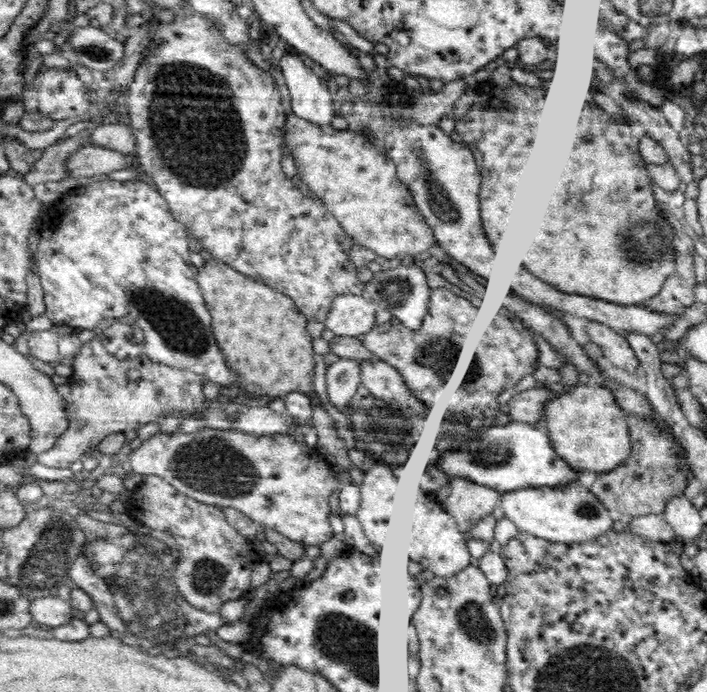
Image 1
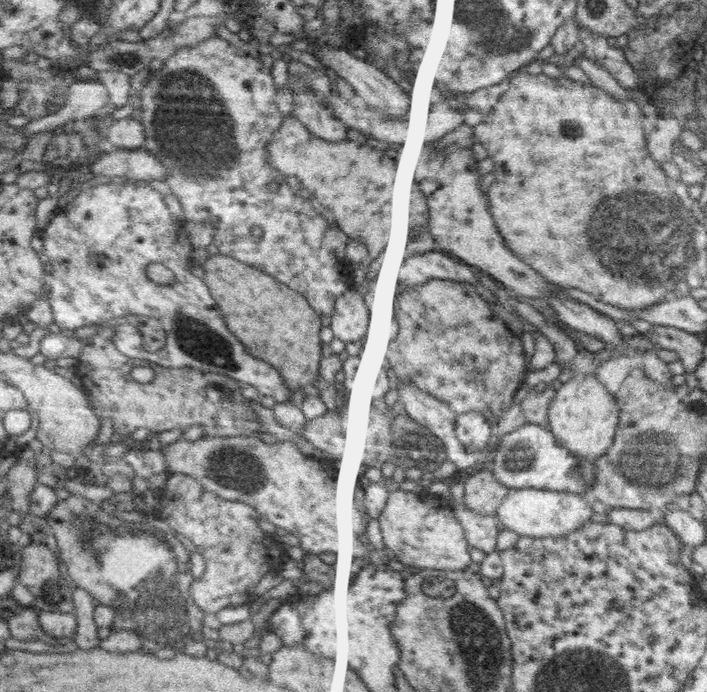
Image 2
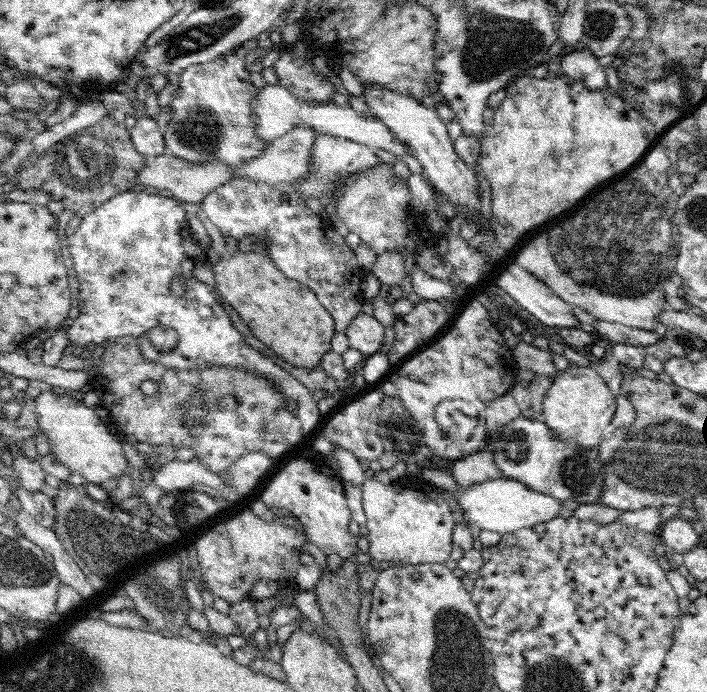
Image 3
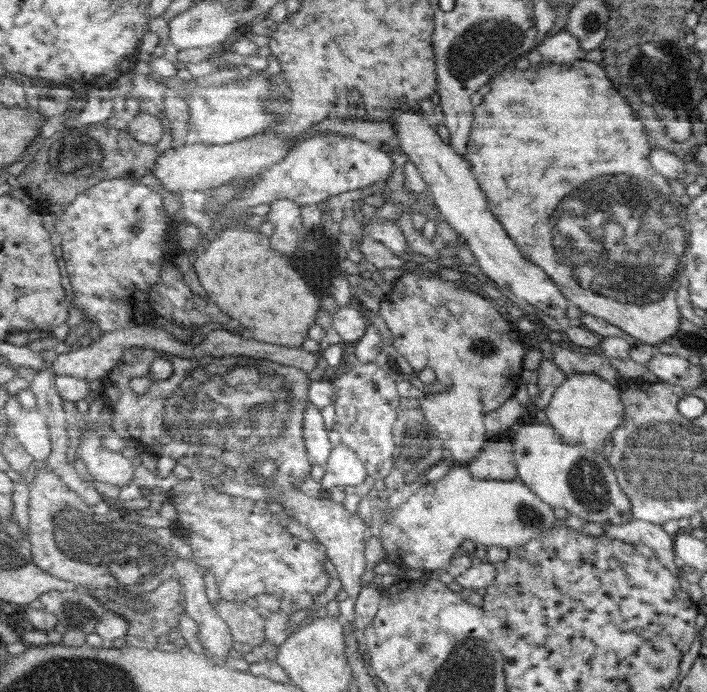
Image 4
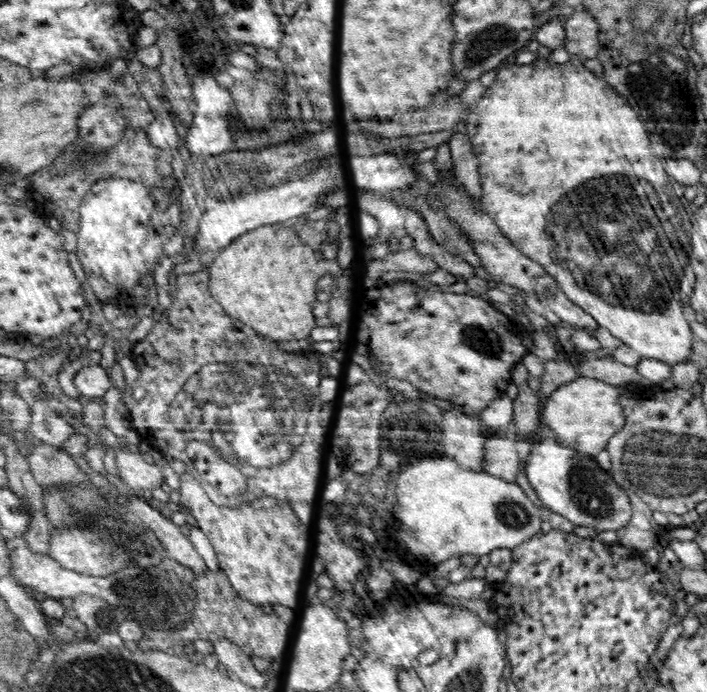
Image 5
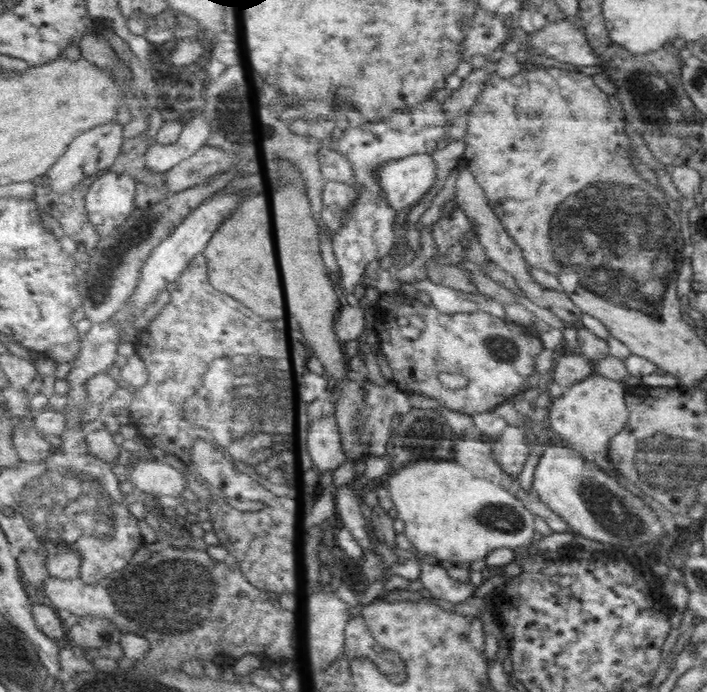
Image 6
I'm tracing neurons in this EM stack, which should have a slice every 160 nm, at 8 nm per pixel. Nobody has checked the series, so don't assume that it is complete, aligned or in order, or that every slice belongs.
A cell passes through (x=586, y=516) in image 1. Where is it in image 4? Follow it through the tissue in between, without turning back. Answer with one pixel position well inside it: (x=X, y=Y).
(x=424, y=532)

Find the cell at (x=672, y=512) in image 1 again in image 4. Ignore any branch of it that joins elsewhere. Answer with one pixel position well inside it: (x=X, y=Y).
(x=693, y=552)

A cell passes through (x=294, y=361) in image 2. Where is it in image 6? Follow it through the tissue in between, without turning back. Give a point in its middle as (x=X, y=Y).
(x=253, y=255)

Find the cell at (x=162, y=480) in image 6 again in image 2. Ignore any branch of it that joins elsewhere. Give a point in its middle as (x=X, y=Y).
(x=68, y=424)

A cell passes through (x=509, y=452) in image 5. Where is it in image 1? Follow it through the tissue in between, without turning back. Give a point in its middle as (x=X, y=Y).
(x=469, y=501)

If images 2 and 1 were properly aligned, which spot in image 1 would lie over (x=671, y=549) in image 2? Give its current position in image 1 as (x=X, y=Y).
(x=679, y=557)

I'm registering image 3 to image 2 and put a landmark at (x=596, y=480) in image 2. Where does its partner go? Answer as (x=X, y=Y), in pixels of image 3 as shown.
(x=587, y=476)

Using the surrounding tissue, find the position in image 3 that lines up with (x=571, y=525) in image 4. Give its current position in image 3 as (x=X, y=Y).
(x=563, y=516)

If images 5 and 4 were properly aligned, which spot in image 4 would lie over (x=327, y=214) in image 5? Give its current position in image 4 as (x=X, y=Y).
(x=305, y=204)

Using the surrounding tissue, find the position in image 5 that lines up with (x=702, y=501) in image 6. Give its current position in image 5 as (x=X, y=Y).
(x=697, y=499)

